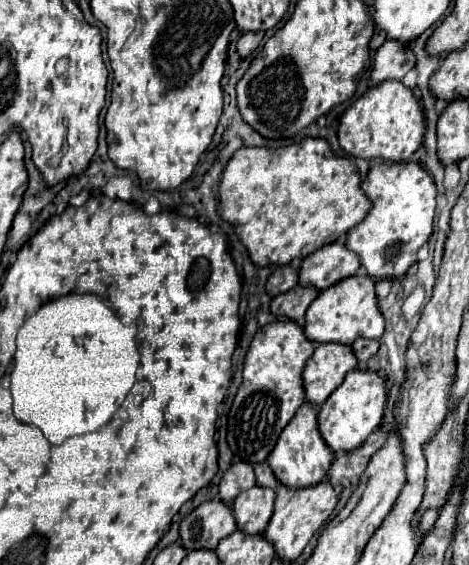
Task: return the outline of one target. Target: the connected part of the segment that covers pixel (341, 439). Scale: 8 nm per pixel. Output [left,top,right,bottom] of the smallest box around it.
[318,370,386,452]

